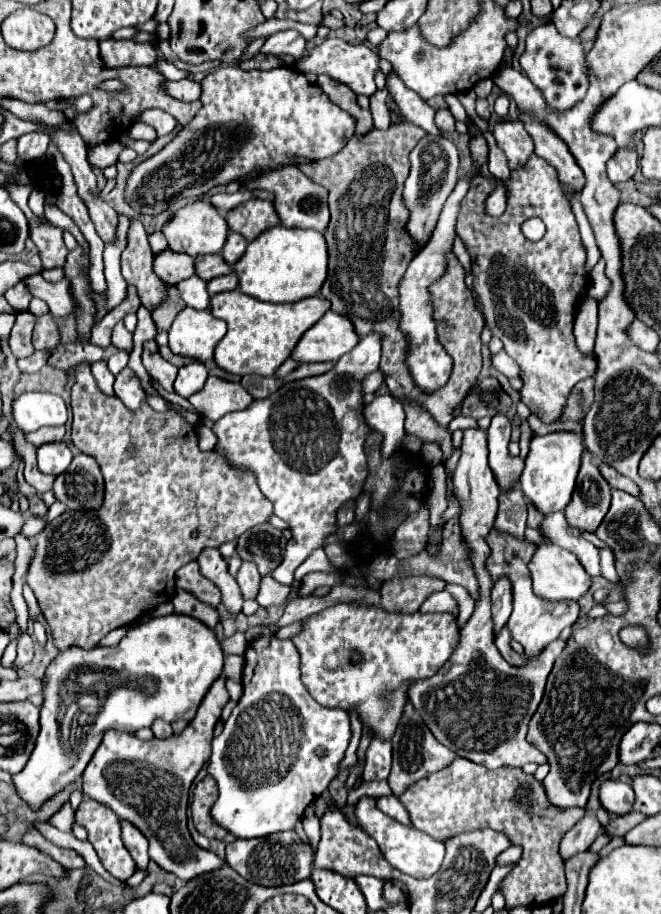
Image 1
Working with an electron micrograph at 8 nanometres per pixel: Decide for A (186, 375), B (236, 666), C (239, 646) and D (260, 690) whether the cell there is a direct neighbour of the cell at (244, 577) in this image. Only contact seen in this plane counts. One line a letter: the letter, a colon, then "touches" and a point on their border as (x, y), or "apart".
A: apart
B: apart
C: apart
D: apart

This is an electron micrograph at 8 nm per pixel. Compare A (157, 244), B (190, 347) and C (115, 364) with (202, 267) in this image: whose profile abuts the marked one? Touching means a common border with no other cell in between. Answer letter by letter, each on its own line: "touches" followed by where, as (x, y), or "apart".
A: apart
B: apart
C: apart

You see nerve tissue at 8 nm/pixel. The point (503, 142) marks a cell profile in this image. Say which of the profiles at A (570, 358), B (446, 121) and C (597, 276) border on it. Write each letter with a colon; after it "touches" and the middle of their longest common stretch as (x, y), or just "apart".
A: touches (525, 164)
B: apart
C: apart

